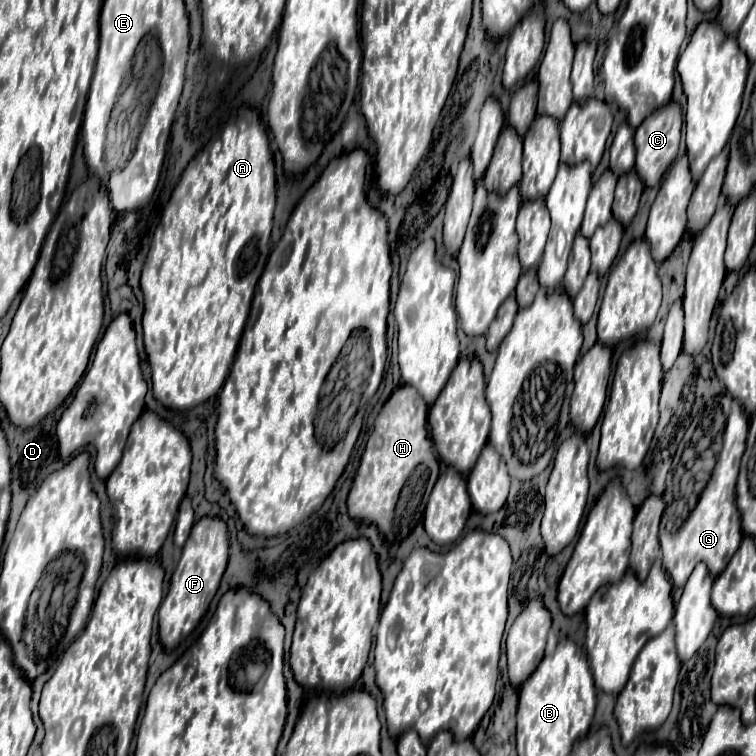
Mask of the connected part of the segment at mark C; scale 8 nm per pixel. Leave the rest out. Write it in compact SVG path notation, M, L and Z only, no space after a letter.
M674 101L668 103L662 109L658 109L656 113L652 113L636 129L636 135L634 135L636 173L640 175L640 179L646 187L654 187L656 183L660 183L664 173L668 171L668 167L674 163L674 159L678 155L678 149L680 149L680 129L682 129L682 113L680 113L680 105L674 103Z

